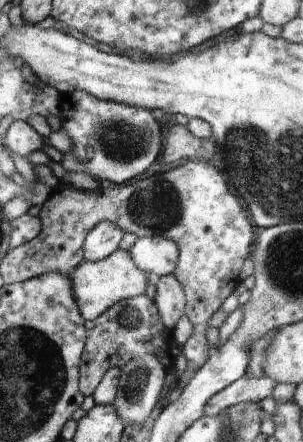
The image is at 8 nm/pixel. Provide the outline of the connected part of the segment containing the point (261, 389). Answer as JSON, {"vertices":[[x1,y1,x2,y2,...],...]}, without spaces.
{"vertices":[[243,376,241,379,234,381,222,391,218,391,206,405,204,405,204,414,216,416,224,411,238,405,238,403,260,402,265,397,272,395,277,383,270,377,252,378]]}

